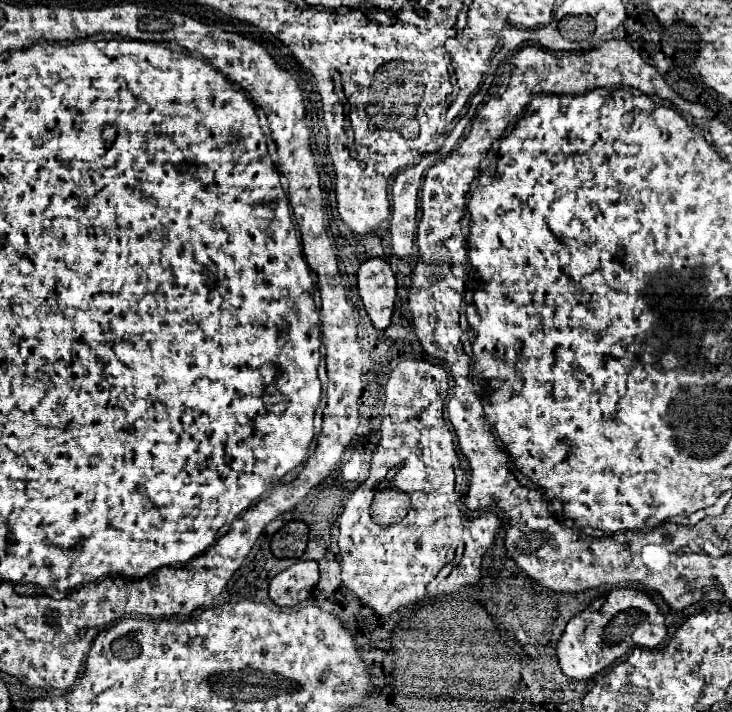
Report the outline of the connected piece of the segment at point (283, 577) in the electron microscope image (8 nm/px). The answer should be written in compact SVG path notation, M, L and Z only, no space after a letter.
M304 560L288 570L276 574L270 582L270 598L286 608L286 606L298 606L300 602L308 600L314 586L318 584L318 562Z

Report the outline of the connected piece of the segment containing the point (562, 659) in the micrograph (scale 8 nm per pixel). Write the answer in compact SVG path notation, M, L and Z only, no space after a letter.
M614 588L600 610L582 610L576 614L558 640L558 662L562 672L574 680L588 680L626 654L626 648L656 648L668 636L666 618L650 594L634 588Z

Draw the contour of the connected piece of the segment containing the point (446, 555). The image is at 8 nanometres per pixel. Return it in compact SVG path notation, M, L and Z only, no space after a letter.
M404 358L392 372L390 378L386 382L384 388L384 396L386 396L386 404L384 404L384 414L382 414L382 424L380 424L380 444L372 456L370 462L370 476L358 484L358 488L352 492L352 496L348 498L340 518L338 518L338 526L340 526L340 534L338 534L338 548L340 548L340 558L342 558L342 584L352 590L364 604L368 604L378 616L390 616L392 612L406 608L406 606L414 606L414 604L422 604L428 596L440 596L440 594L452 594L464 588L474 588L480 586L480 564L482 558L486 554L486 550L490 550L494 546L494 540L502 528L502 520L500 510L493 508L494 512L486 510L480 516L466 516L464 510L460 510L458 506L459 495L455 492L455 466L458 462L458 454L454 448L454 440L452 434L448 430L448 424L444 422L442 416L442 408L444 408L444 400L448 394L448 372L442 364L432 364L428 360L416 360L416 358Z

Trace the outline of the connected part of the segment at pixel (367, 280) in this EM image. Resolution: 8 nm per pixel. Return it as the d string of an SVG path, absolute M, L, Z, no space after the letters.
M382 258L366 260L358 270L358 292L372 324L384 330L396 302L396 278L390 264Z

